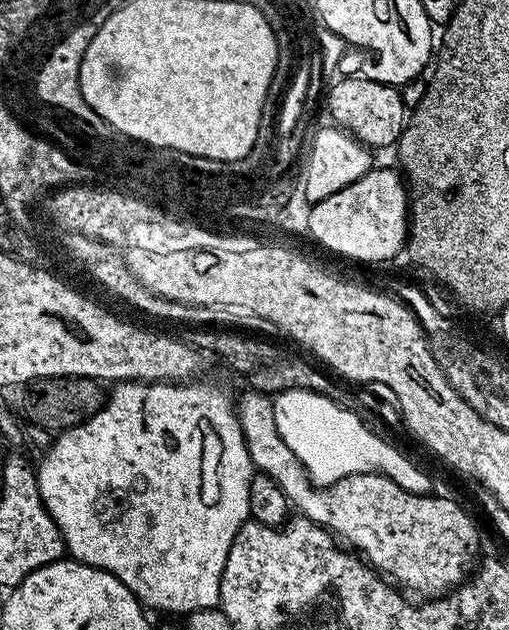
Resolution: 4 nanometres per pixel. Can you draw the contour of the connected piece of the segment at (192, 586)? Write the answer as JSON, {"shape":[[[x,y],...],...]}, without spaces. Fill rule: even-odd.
{"shape":[[[120,381],[113,391],[109,390],[106,402],[97,415],[59,432],[58,441],[53,442],[43,452],[44,460],[36,467],[38,493],[44,507],[60,530],[67,554],[78,563],[91,567],[100,567],[131,589],[145,608],[157,607],[160,611],[182,611],[189,613],[200,608],[215,608],[220,602],[220,582],[230,553],[230,545],[243,523],[249,522],[248,502],[250,501],[250,481],[254,474],[252,459],[248,455],[248,446],[244,443],[244,434],[240,428],[240,418],[234,410],[231,399],[220,387],[201,381],[183,383],[145,383],[143,381]]]}

